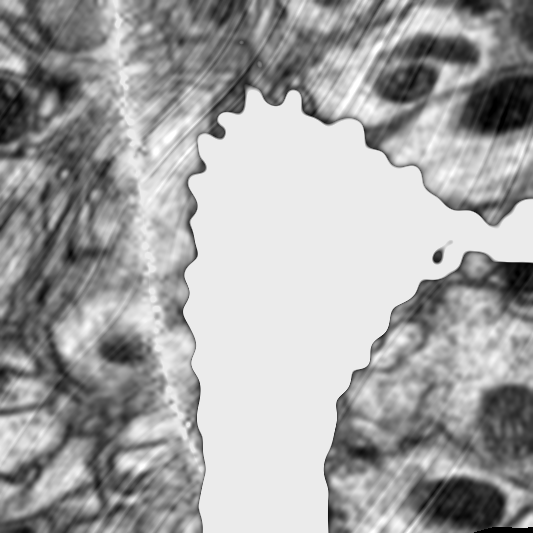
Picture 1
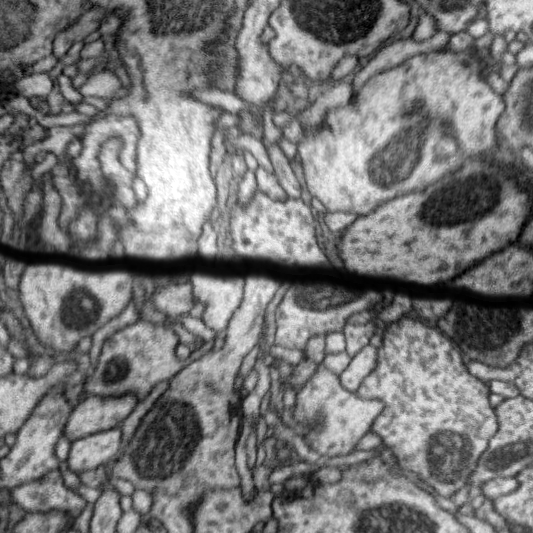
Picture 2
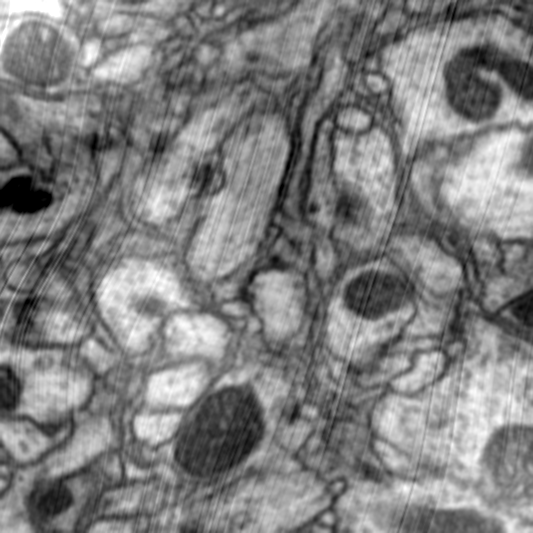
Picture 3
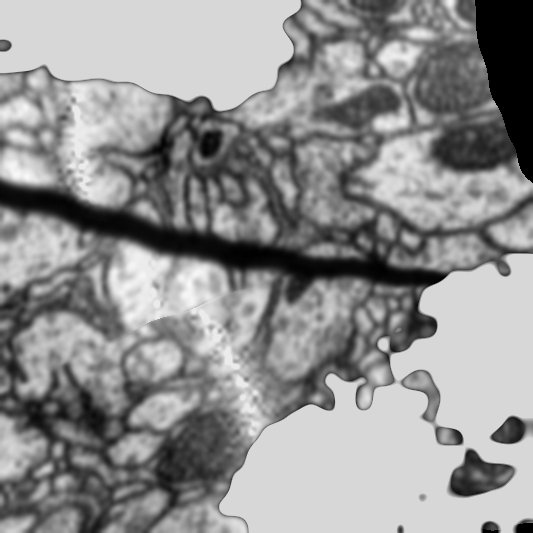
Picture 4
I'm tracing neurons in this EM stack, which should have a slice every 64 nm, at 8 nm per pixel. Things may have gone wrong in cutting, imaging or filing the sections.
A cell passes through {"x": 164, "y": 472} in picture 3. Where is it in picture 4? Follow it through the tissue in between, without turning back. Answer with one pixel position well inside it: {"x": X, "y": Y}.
{"x": 119, "y": 493}

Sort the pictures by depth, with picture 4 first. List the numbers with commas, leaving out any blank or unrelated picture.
4, 3, 1, 2

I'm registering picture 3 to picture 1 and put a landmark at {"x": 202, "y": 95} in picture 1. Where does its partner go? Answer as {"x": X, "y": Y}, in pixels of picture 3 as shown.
{"x": 275, "y": 86}

